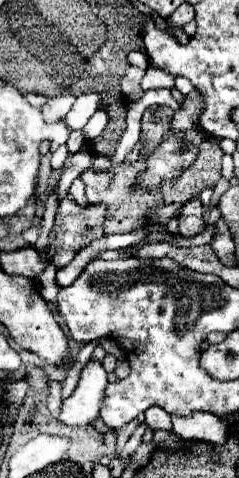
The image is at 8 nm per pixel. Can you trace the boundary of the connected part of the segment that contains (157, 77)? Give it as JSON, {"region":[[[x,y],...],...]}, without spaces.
{"region":[[[148,68],[146,76],[142,78],[142,90],[152,90],[152,88],[172,88],[174,86],[174,78],[166,76],[166,72],[162,70],[154,70]]]}

